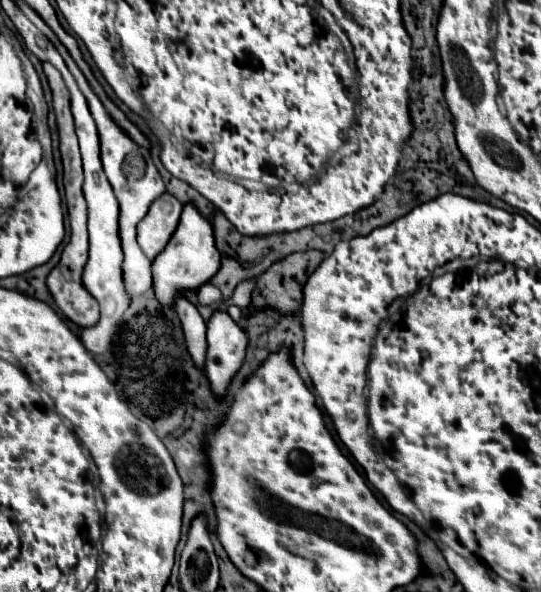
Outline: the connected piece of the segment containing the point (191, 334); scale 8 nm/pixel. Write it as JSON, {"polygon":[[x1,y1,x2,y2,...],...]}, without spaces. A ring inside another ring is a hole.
{"polygon":[[180,297,180,301,176,301,176,311,182,321,188,351,194,363,202,369,204,359,206,359,206,323,200,317,198,309,186,297]]}

